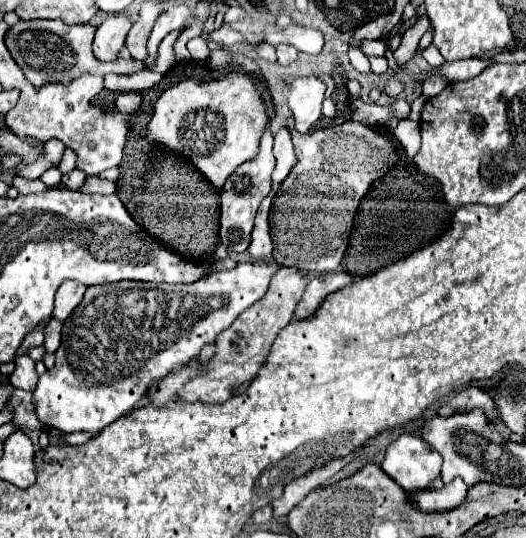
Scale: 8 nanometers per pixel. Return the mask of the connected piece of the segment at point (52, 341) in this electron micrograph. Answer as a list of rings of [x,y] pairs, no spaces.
[[[53,318],[47,324],[47,328],[45,328],[45,342],[43,342],[43,346],[45,346],[47,352],[55,352],[59,348],[59,334],[61,334],[61,322],[57,322]]]

